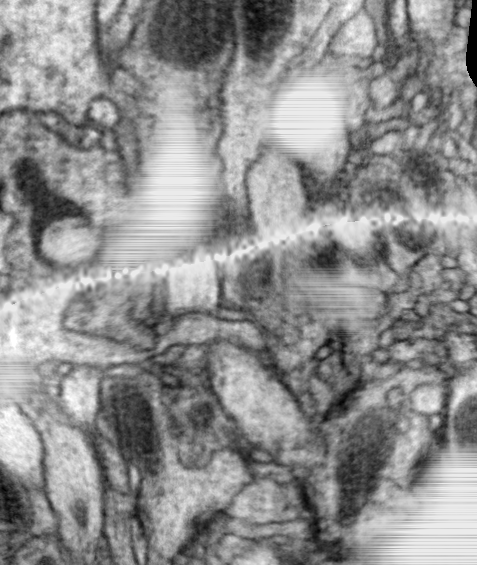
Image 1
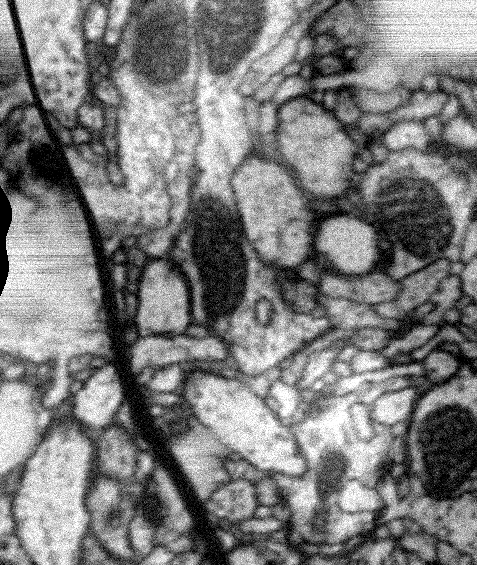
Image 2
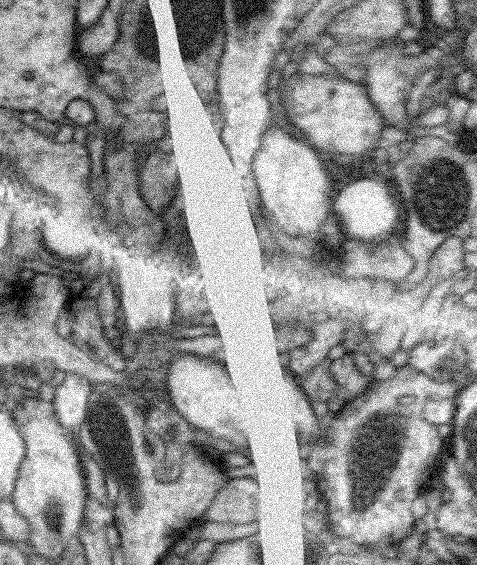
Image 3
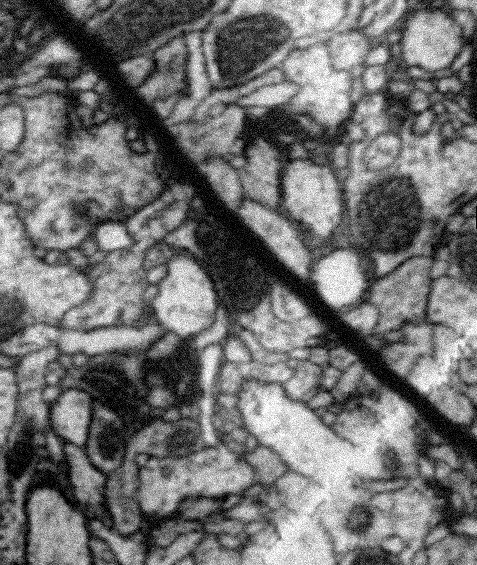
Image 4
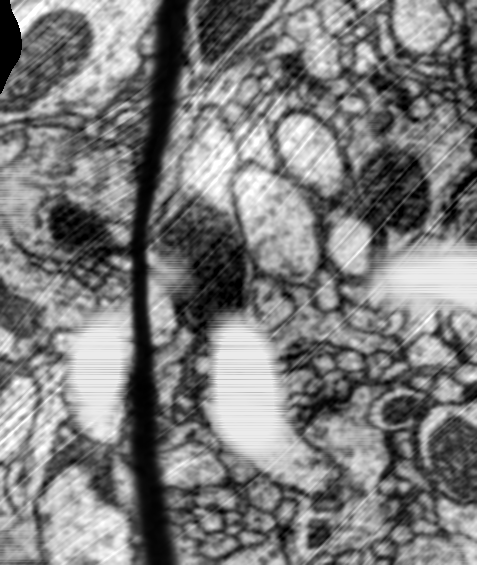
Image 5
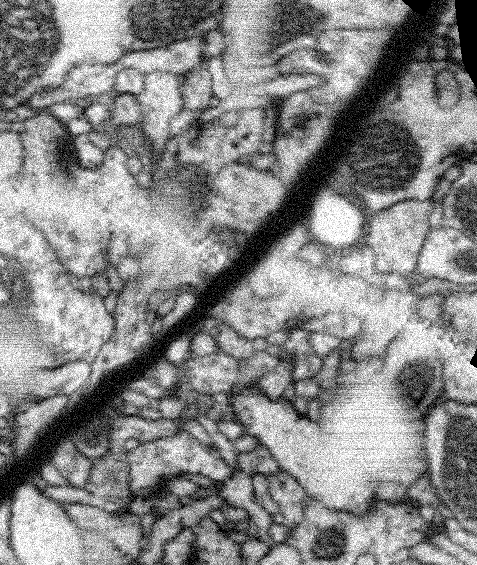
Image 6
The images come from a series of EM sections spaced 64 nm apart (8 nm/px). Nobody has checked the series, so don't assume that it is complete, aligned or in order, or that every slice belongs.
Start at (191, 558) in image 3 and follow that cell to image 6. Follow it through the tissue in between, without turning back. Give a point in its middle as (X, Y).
(253, 549)

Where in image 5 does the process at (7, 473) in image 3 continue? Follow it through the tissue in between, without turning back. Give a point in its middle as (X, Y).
(9, 432)

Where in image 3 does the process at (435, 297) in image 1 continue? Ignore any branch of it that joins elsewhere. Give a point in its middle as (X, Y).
(468, 286)

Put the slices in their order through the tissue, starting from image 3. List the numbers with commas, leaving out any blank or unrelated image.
3, 1, 2, 5, 4, 6

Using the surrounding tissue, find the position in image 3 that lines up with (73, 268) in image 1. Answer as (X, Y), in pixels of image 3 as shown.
(74, 257)

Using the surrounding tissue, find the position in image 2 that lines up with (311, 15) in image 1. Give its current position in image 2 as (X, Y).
(279, 12)

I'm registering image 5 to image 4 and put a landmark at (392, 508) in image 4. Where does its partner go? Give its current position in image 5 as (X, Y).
(350, 525)

